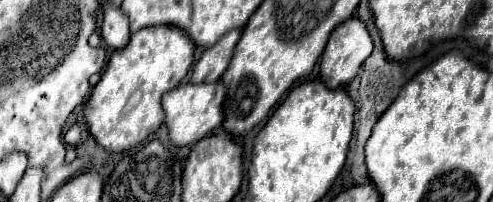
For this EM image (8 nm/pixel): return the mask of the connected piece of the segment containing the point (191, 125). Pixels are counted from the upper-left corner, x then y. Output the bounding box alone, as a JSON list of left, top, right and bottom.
[163,81,227,147]

